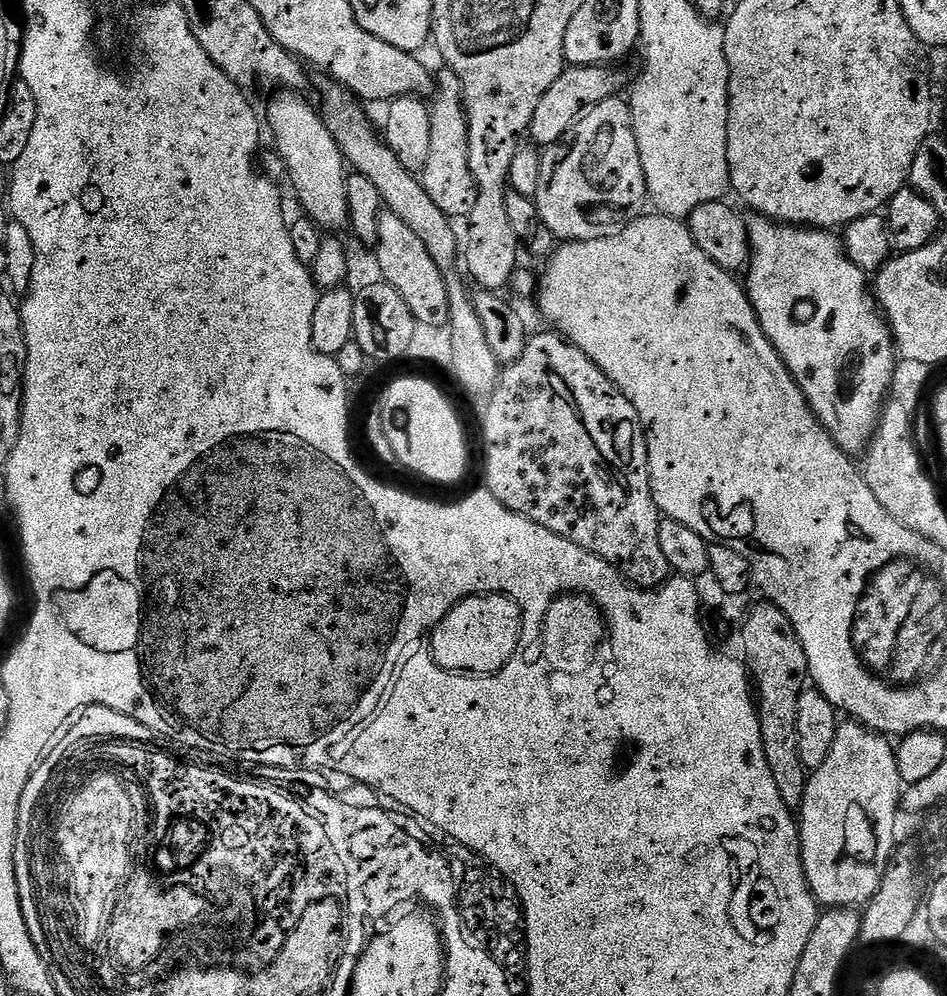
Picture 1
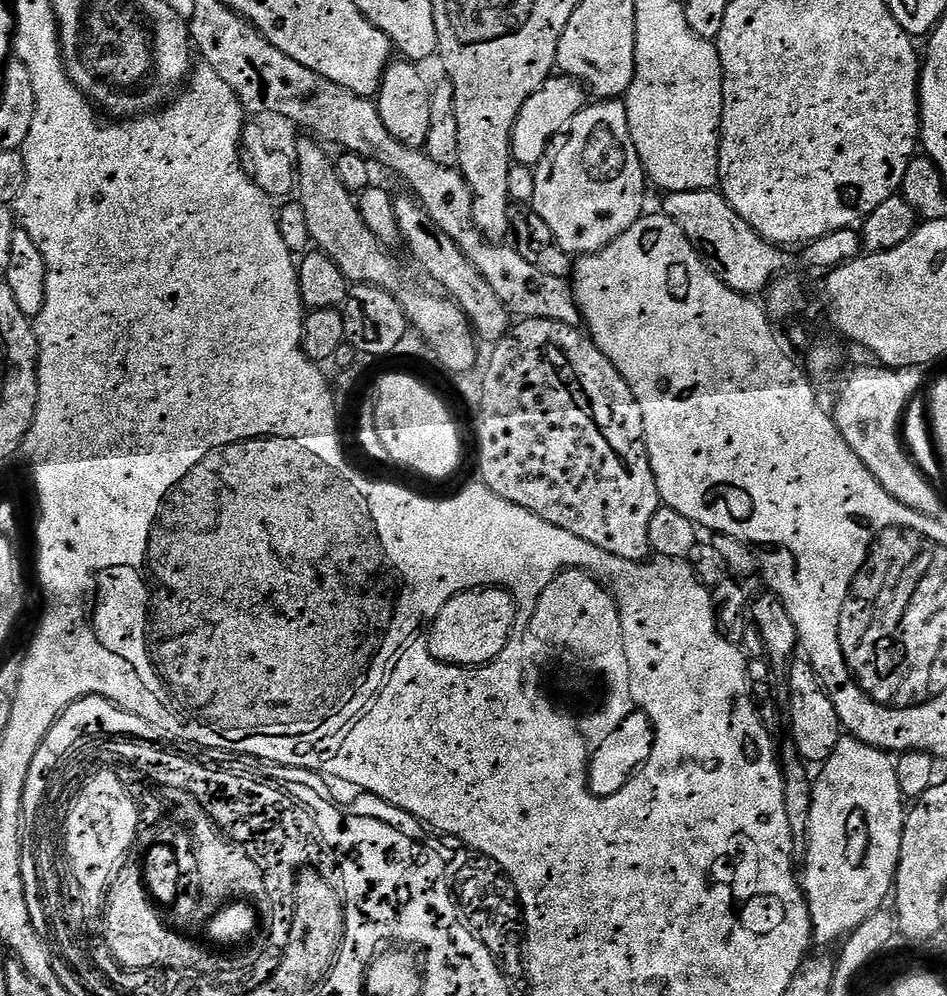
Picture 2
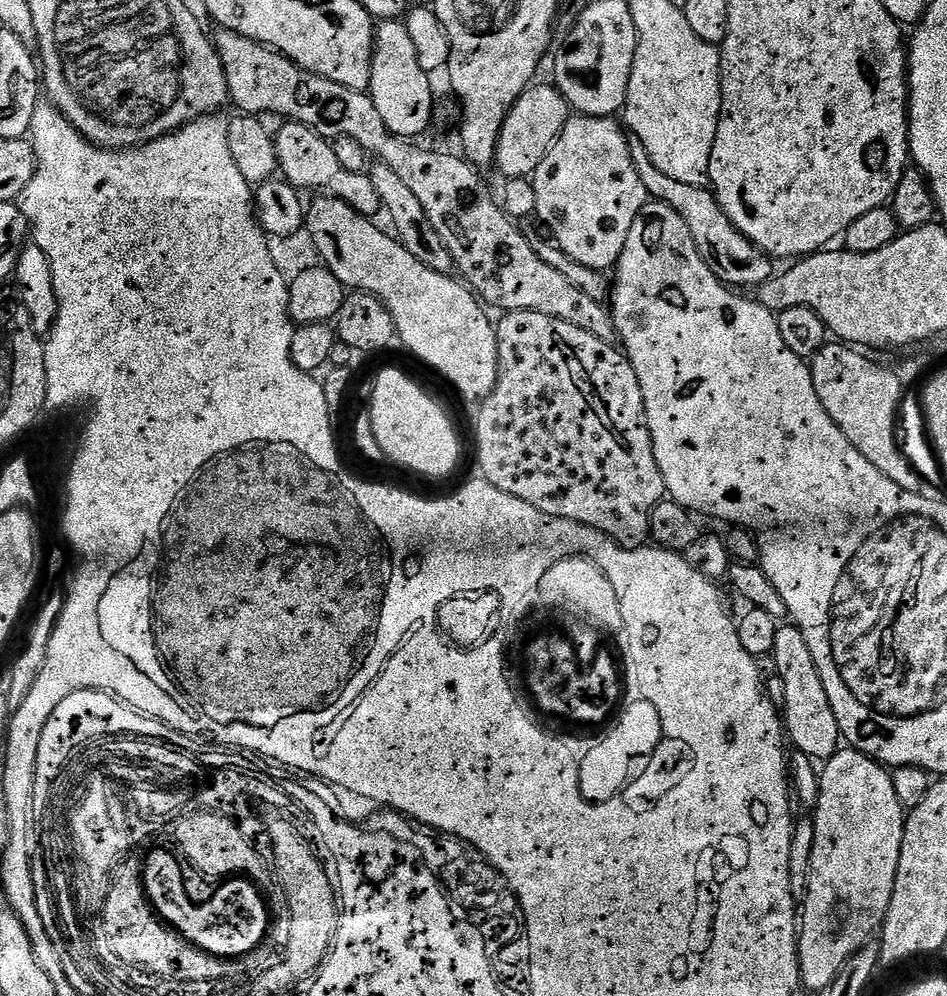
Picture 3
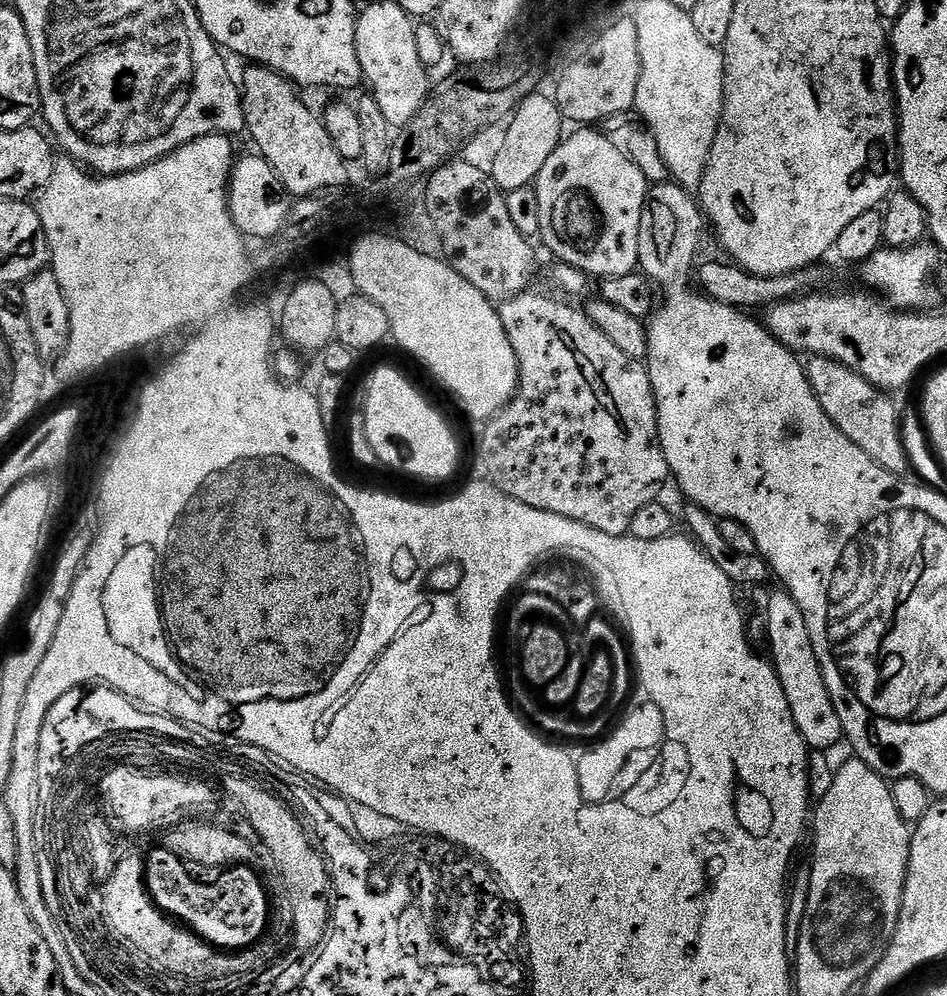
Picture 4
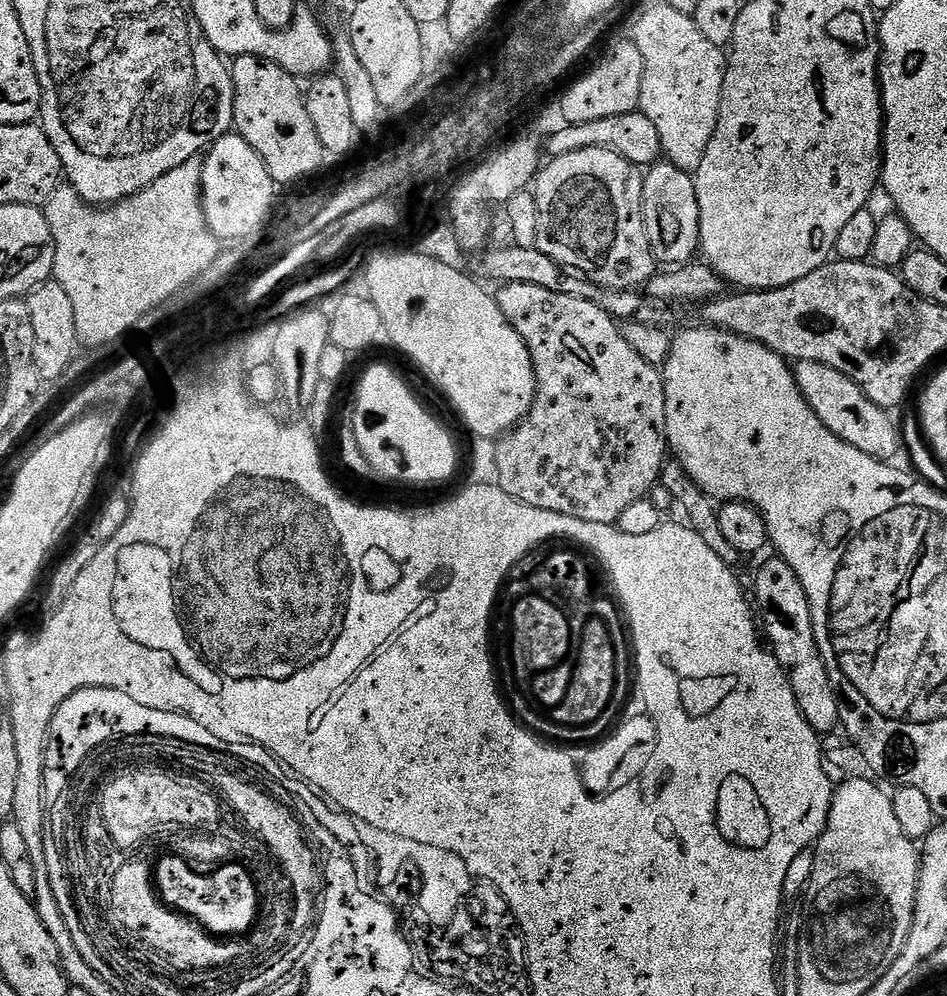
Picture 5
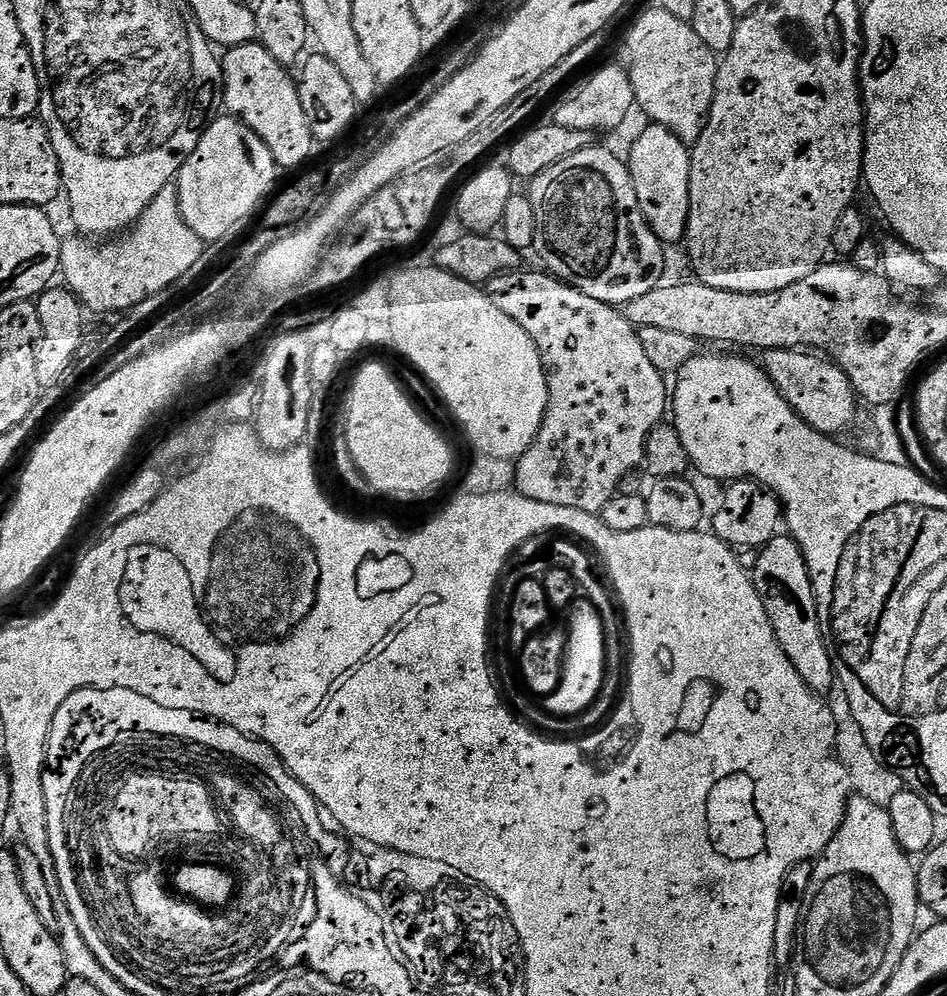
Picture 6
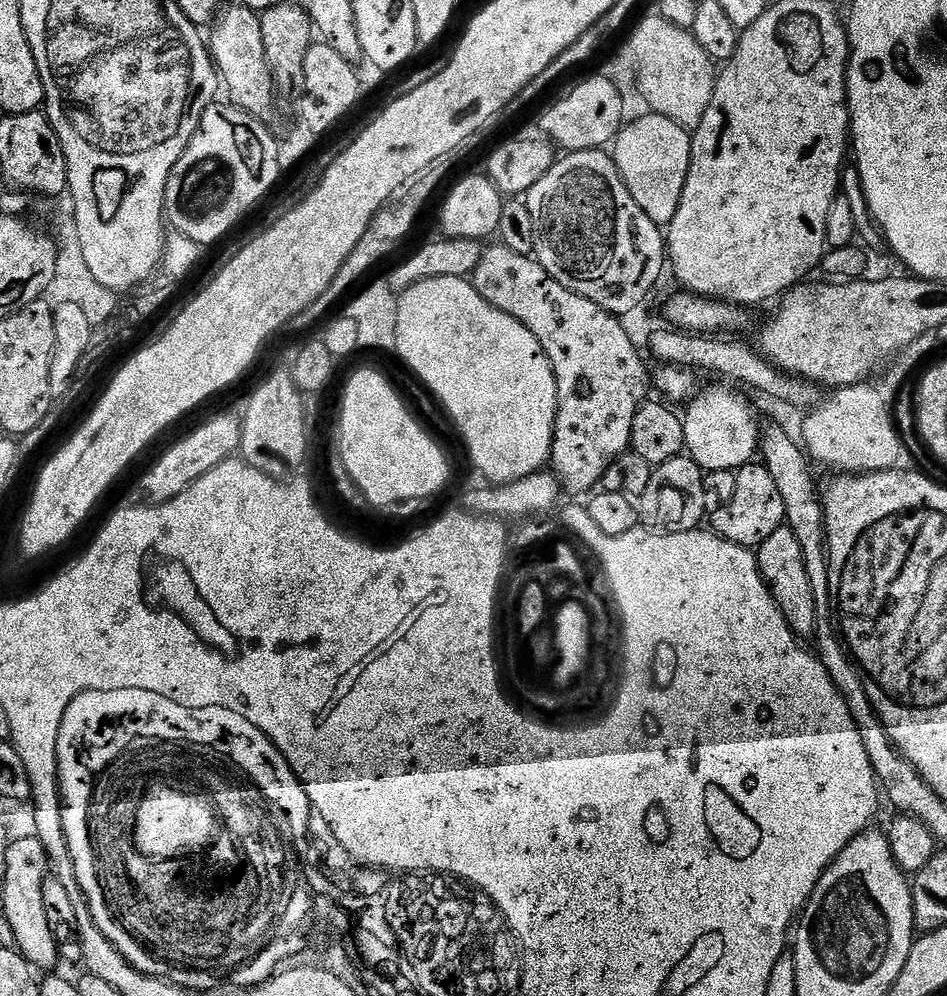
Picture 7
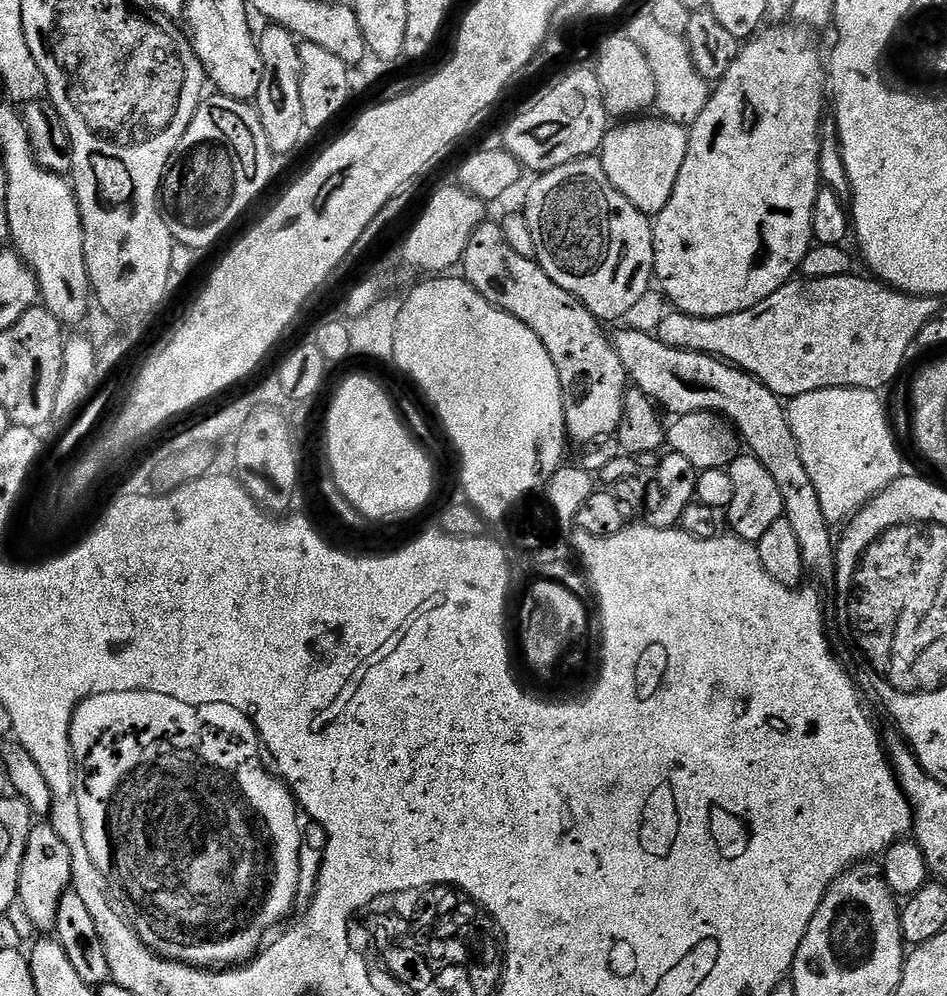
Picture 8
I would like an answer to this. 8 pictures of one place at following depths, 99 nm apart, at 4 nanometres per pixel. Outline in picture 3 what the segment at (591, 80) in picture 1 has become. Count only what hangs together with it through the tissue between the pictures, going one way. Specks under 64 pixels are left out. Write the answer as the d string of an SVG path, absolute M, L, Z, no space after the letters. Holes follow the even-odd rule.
M551 83L539 84L530 86L521 94L516 105L508 111L508 117L500 131L494 168L508 180L531 177L562 134L570 118L570 109L564 95Z

